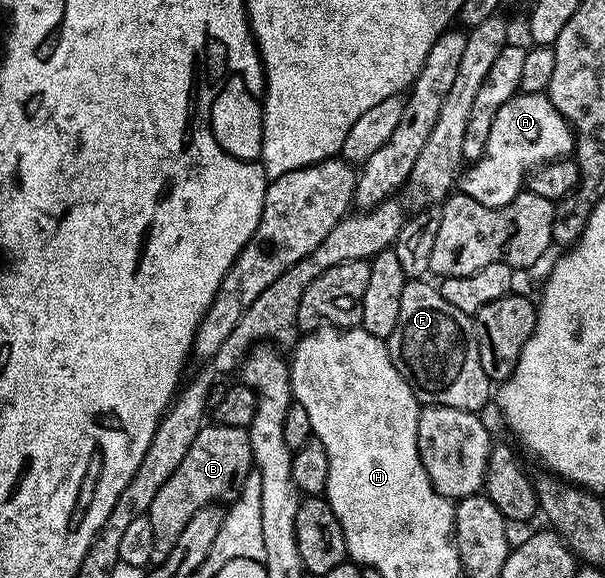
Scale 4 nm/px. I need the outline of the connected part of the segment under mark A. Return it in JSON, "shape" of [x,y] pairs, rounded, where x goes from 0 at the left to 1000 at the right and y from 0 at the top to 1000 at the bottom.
{"shape":[[[907,163],[848,164],[833,182],[826,182],[826,196],[820,196],[820,209],[813,209],[813,230],[807,230],[800,265],[759,301],[755,329],[780,341],[780,348],[793,348],[793,355],[840,355],[840,348],[866,329],[869,304],[884,289],[911,282],[914,275],[937,273],[949,260],[949,244],[942,211],[926,196],[926,189],[919,189],[919,182],[912,182]]]}

